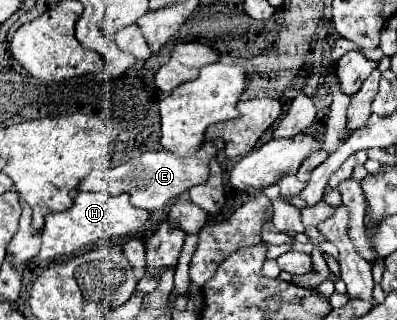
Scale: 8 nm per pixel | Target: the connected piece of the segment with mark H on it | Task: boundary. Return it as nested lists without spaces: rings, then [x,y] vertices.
[[[79,191],[71,209],[61,211],[61,213],[49,211],[45,215],[45,227],[41,231],[41,251],[35,257],[35,261],[45,261],[45,259],[61,257],[61,255],[71,255],[71,253],[79,251],[81,247],[91,245],[91,243],[95,243],[103,237],[121,237],[121,235],[133,233],[147,223],[149,215],[151,213],[145,211],[145,209],[135,209],[129,203],[127,193],[123,193],[119,197],[113,197],[107,191],[99,191],[99,193]]]

